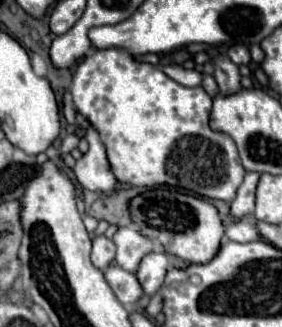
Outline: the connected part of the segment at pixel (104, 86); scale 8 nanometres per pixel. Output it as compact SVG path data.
M107 48L97 50L81 60L69 90L73 94L77 112L83 114L99 132L99 138L107 148L107 160L119 182L143 188L177 186L213 200L235 198L235 192L243 182L245 168L239 160L235 142L227 134L209 126L211 96L203 90L203 86L181 86L153 64L135 60L127 50Z

